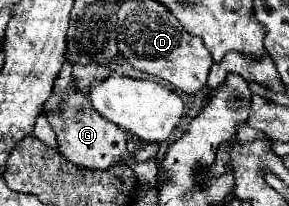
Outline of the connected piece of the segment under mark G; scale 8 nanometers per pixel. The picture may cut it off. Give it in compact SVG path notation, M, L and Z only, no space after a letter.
M66 61L62 71L56 77L54 83L54 93L50 99L44 103L44 115L46 116L56 137L60 143L62 155L80 167L86 169L112 169L118 163L128 161L128 147L126 147L126 131L120 129L118 125L106 121L100 113L94 111L90 101L84 95L78 95L76 83L72 77L72 65Z

